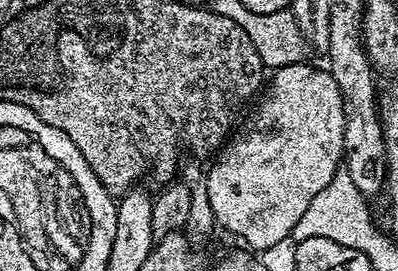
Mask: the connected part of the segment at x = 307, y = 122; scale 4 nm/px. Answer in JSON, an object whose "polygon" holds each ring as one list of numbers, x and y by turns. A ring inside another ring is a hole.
{"polygon":[[300,62,276,69,270,76,273,77,270,80,268,77,267,83,263,88,263,95,260,97,260,100,262,99,261,105,254,110,253,117,241,129,238,127,232,133,231,139,220,149,219,155,212,161,214,164,211,166,208,165,207,168,207,191,216,223,221,228,222,226,225,227,231,235,238,236,245,243,242,245,248,246,253,250,264,250,275,245,277,242,281,242,283,239,291,237,292,231,295,230,295,224,299,222,299,218,303,216,303,212,307,210,307,206,310,206,311,200,331,182,332,175,335,174,337,168,342,167,343,157,345,155,345,147,343,146,343,134,345,133,343,98,339,86,331,73,324,67,312,68,307,62]]}

